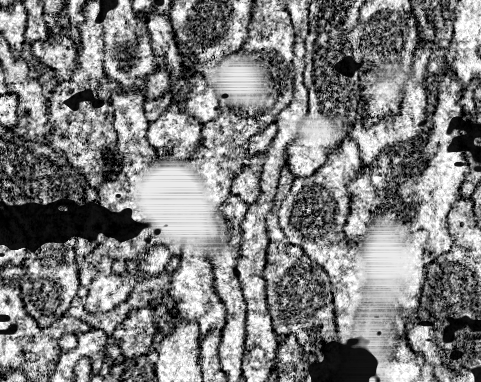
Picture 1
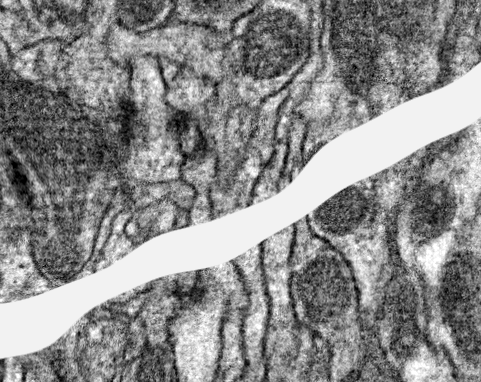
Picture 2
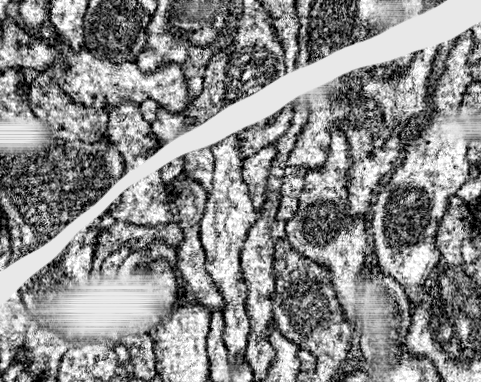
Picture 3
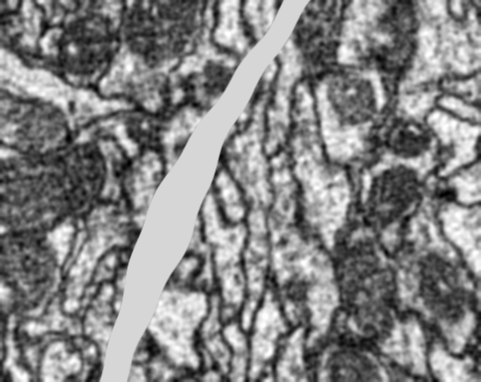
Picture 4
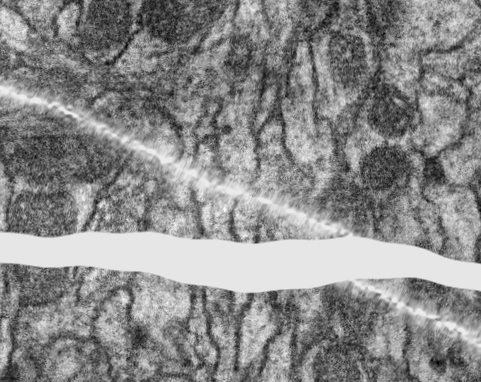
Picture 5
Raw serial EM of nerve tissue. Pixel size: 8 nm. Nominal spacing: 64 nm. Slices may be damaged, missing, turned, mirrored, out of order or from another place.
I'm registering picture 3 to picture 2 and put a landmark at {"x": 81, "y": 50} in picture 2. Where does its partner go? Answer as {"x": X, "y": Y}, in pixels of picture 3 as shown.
{"x": 54, "y": 81}

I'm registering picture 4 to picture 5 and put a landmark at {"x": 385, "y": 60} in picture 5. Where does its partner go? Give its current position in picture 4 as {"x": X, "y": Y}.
{"x": 394, "y": 93}

